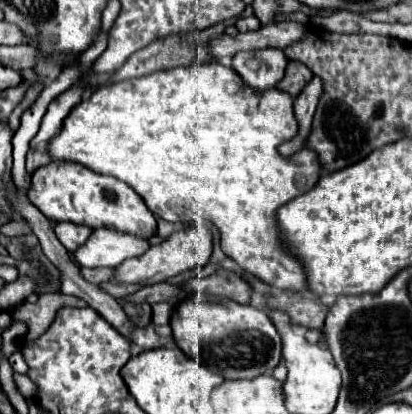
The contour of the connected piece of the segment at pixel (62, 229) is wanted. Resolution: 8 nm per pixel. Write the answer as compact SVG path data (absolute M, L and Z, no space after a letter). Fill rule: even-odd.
M57 223L55 233L57 233L57 239L65 245L65 249L73 251L87 241L87 237L93 233L93 229L89 229L85 225L75 225L75 223Z

